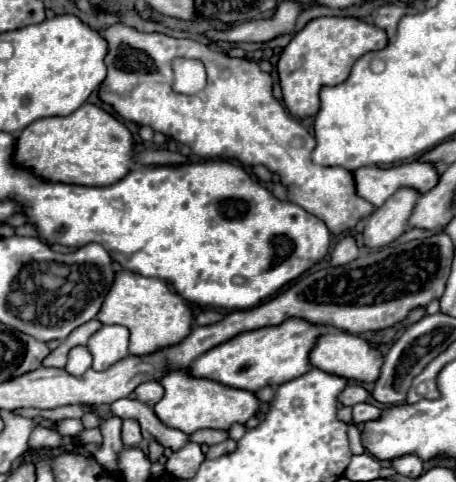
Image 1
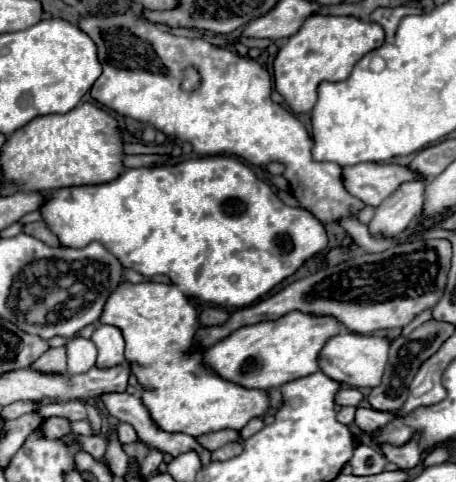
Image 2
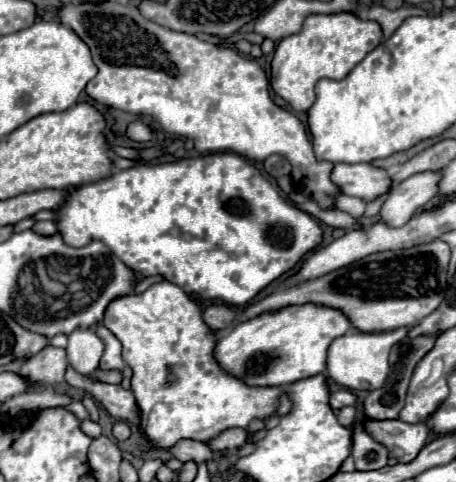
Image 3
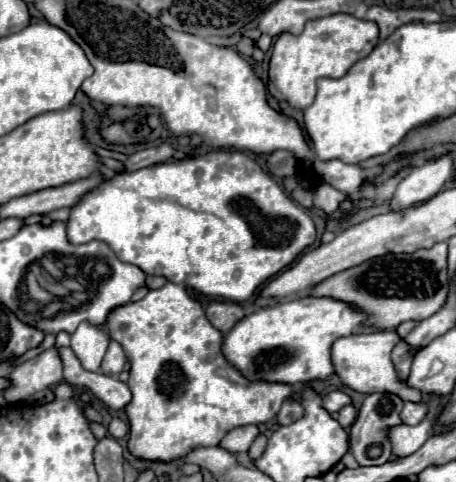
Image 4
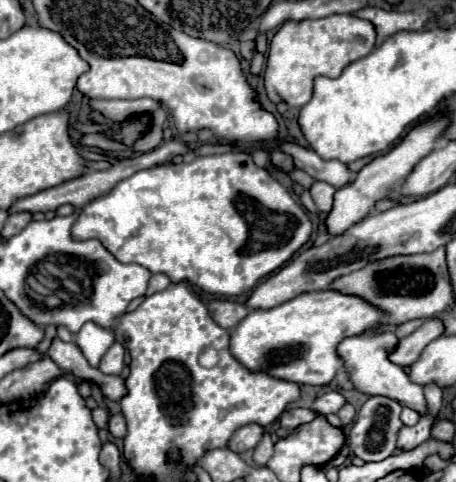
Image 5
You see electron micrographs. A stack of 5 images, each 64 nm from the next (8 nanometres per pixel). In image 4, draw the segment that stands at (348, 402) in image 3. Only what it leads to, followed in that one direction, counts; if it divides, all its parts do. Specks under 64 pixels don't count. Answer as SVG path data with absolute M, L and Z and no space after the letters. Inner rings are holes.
M340 390L322 396L322 408L328 410L330 414L332 414L332 412L338 412L338 410L340 410L342 406L346 406L346 404L350 404L350 398L348 398L344 392L340 392Z

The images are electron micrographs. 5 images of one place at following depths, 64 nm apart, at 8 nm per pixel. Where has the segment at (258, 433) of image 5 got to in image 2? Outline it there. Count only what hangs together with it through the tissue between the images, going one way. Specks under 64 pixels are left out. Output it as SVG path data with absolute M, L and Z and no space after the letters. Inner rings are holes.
M218 430L218 432L212 432L212 434L206 434L206 436L200 436L196 438L206 450L218 450L222 448L224 444L230 444L230 442L238 442L240 440L240 432L238 430Z

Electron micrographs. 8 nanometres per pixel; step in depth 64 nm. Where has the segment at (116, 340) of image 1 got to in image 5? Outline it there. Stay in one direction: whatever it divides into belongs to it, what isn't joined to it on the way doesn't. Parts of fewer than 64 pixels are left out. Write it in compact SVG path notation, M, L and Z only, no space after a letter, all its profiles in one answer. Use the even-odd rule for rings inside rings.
M120 342L112 344L110 350L104 354L104 358L100 360L100 372L104 374L114 374L120 376L122 368L124 368L124 346Z

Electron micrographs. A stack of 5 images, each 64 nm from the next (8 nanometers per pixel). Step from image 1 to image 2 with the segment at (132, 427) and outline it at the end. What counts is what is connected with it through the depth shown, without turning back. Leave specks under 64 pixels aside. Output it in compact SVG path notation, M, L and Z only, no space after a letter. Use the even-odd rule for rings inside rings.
M120 422L118 424L118 428L116 428L116 432L118 432L118 440L122 442L122 444L130 444L130 442L136 442L136 430L130 426L130 424L124 424L124 422Z

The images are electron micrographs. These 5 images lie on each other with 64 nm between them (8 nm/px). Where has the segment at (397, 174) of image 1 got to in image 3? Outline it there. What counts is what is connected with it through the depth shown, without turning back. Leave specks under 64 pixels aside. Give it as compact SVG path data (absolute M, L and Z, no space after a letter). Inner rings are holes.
M334 164L330 178L340 188L340 192L358 196L366 202L378 198L390 188L386 170L374 168L370 164Z

